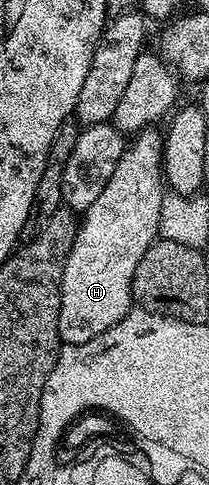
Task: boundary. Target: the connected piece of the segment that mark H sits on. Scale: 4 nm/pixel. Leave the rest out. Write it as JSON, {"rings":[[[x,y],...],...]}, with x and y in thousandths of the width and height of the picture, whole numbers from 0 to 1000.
{"rings":[[[679,266],[656,272],[617,289],[603,311],[574,324],[574,332],[555,340],[555,351],[536,357],[536,365],[517,365],[517,381],[498,381],[498,390],[478,398],[478,406],[459,406],[459,414],[440,414],[440,423],[388,445],[373,478],[364,480],[364,497],[344,497],[344,513],[325,522],[325,538],[306,546],[306,571],[297,573],[297,610],[287,612],[287,654],[278,656],[278,697],[301,709],[321,707],[397,707],[402,703],[440,703],[440,695],[459,695],[478,687],[498,687],[517,678],[536,678],[536,670],[555,670],[608,645],[632,637],[632,571],[651,563],[651,546],[670,546],[670,530],[689,530],[689,522],[737,503],[742,493],[761,491],[766,478],[756,458],[766,456],[766,431],[775,429],[775,406],[785,400],[785,363],[775,359],[775,289],[780,280],[756,278],[718,266]]]}

